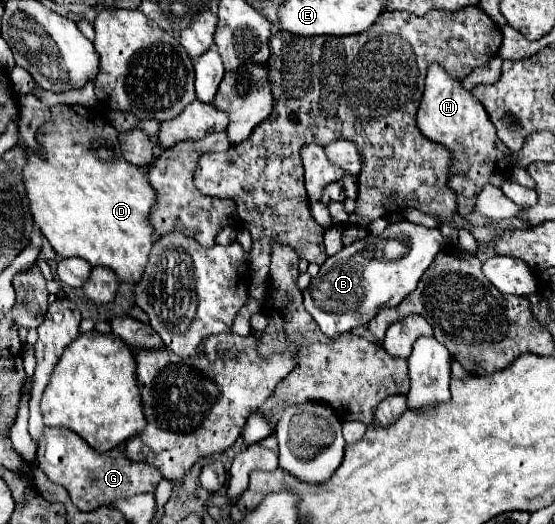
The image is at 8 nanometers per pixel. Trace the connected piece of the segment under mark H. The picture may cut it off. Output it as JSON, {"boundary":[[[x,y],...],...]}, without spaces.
{"boundary":[[[431,63],[425,77],[425,91],[417,111],[417,127],[427,139],[437,141],[453,151],[453,177],[449,185],[455,193],[473,197],[485,183],[499,187],[511,177],[511,163],[507,159],[507,147],[495,135],[495,127],[489,121],[485,107],[467,91],[461,81],[447,75],[439,63]]]}

